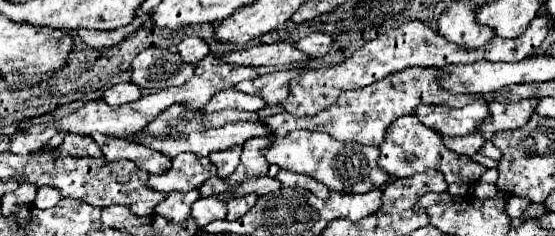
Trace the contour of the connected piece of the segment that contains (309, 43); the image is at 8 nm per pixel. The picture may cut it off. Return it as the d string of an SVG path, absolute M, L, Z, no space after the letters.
M312 33L312 35L308 35L308 37L304 37L304 39L294 43L294 47L300 49L308 57L322 57L322 55L326 55L330 45L332 45L332 37L326 35L326 33Z

